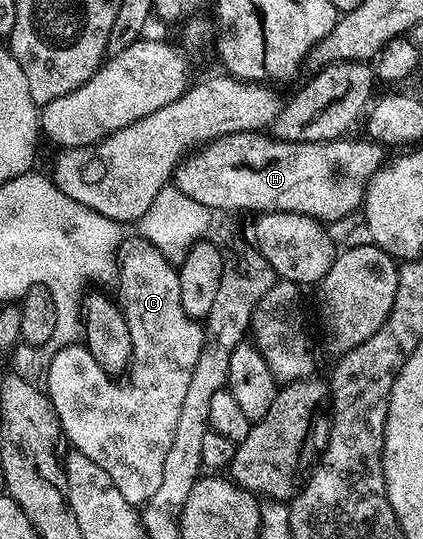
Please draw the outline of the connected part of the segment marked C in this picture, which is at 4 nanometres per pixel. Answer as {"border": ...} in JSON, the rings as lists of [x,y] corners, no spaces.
{"border":[[[141,242],[141,244],[133,245],[127,253],[125,252],[122,253],[117,264],[117,277],[119,276],[117,303],[123,309],[123,317],[129,326],[129,338],[131,339],[131,358],[125,372],[127,381],[122,384],[117,380],[119,378],[112,378],[97,362],[97,358],[93,358],[93,354],[89,354],[86,346],[76,342],[66,344],[63,348],[54,349],[50,353],[52,355],[51,361],[48,364],[46,361],[45,364],[45,380],[47,376],[45,393],[51,401],[52,410],[55,412],[62,435],[65,440],[67,436],[68,442],[71,443],[70,447],[76,452],[85,454],[85,458],[89,458],[97,466],[101,466],[101,470],[105,470],[105,474],[109,474],[109,478],[113,478],[113,486],[117,486],[117,490],[121,490],[121,498],[125,498],[125,502],[143,506],[151,501],[153,494],[157,494],[157,486],[161,486],[161,470],[165,466],[165,454],[169,450],[169,442],[173,442],[173,430],[177,430],[177,417],[181,414],[181,405],[184,404],[185,393],[189,390],[189,378],[193,378],[193,366],[197,366],[197,358],[201,358],[204,325],[200,321],[194,320],[189,314],[185,314],[185,306],[181,306],[181,286],[176,265],[170,264],[165,258],[165,254],[161,254],[161,250],[155,248],[151,243]]]}

